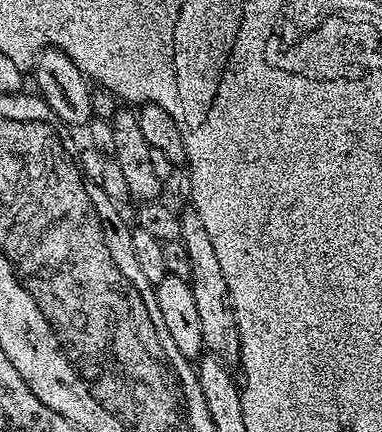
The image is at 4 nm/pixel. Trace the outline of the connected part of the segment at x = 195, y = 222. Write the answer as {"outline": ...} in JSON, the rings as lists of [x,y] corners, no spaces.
{"outline":[[[188,207],[185,213],[179,214],[179,219],[179,240],[184,242],[186,251],[190,254],[190,284],[194,291],[194,304],[202,322],[202,339],[205,350],[229,367],[239,366],[242,340],[240,328],[234,315],[234,303],[230,299],[230,287],[226,287],[226,278],[222,276],[222,267],[218,263],[218,255],[214,252],[210,235],[206,232],[206,226],[196,214],[195,208]]]}

